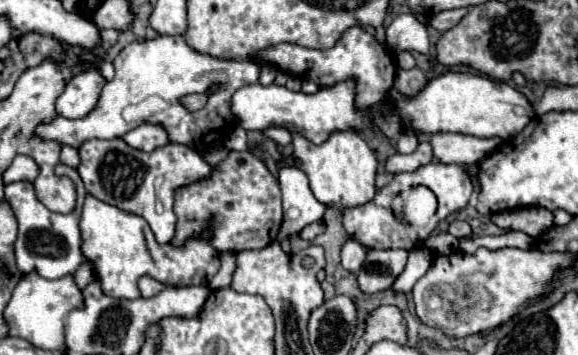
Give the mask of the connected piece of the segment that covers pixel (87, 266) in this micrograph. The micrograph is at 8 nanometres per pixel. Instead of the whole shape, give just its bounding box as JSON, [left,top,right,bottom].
[73,262,95,290]

